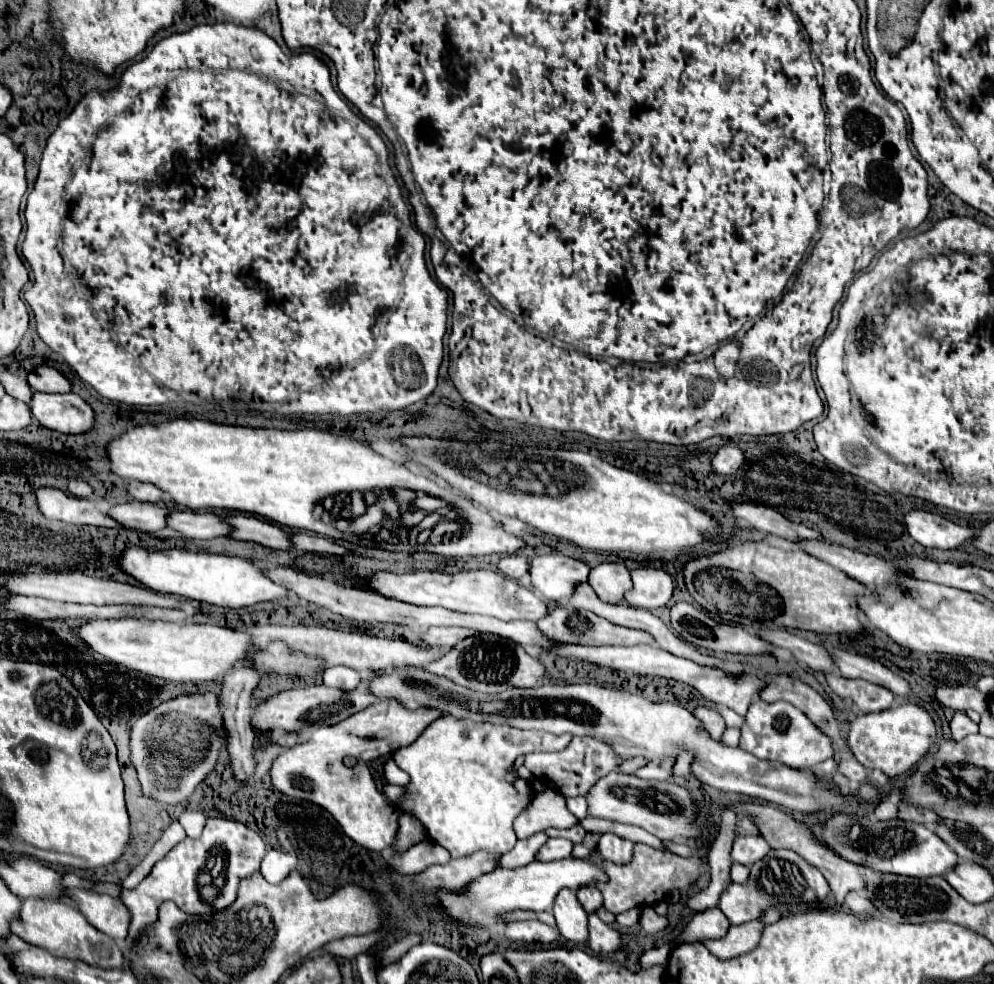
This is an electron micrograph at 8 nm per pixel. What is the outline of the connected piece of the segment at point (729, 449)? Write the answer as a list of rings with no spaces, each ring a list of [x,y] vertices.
[[[722,446],[714,458],[712,458],[712,468],[714,472],[718,474],[724,474],[724,476],[730,476],[730,474],[736,474],[736,470],[742,466],[744,462],[744,454],[740,452],[740,448],[736,446]]]

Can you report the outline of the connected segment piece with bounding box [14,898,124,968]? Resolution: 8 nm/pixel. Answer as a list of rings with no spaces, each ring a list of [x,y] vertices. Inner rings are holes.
[[[24,898],[22,908],[18,916],[14,918],[14,934],[20,936],[24,942],[48,948],[54,956],[64,958],[78,958],[92,966],[100,968],[122,968],[122,954],[118,950],[118,944],[106,936],[104,932],[98,932],[80,912],[68,902],[56,902],[56,900],[40,900],[40,898]]]

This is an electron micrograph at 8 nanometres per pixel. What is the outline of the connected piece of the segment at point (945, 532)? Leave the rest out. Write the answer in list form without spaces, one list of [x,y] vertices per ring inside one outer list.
[[[910,510],[904,516],[904,520],[906,520],[910,536],[928,548],[954,550],[972,538],[970,528],[958,526],[926,510]]]

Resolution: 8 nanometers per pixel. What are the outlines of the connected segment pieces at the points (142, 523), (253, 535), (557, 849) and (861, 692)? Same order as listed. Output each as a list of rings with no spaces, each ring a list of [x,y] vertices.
[[[126,502],[116,504],[110,508],[110,516],[118,520],[124,528],[144,530],[144,532],[158,532],[166,526],[166,514],[168,508],[156,506],[156,504],[144,504],[144,502]]]
[[[232,514],[230,528],[234,528],[234,532],[230,532],[230,538],[234,540],[248,540],[248,542],[256,542],[278,550],[286,550],[290,546],[288,542],[290,530],[284,530],[266,518]]]
[[[548,838],[548,842],[538,850],[536,860],[560,860],[568,858],[572,852],[572,842],[564,838]]]
[[[826,674],[828,686],[840,698],[850,698],[862,712],[878,712],[886,710],[894,702],[894,694],[884,688],[870,684],[866,680],[850,680],[840,674]]]

